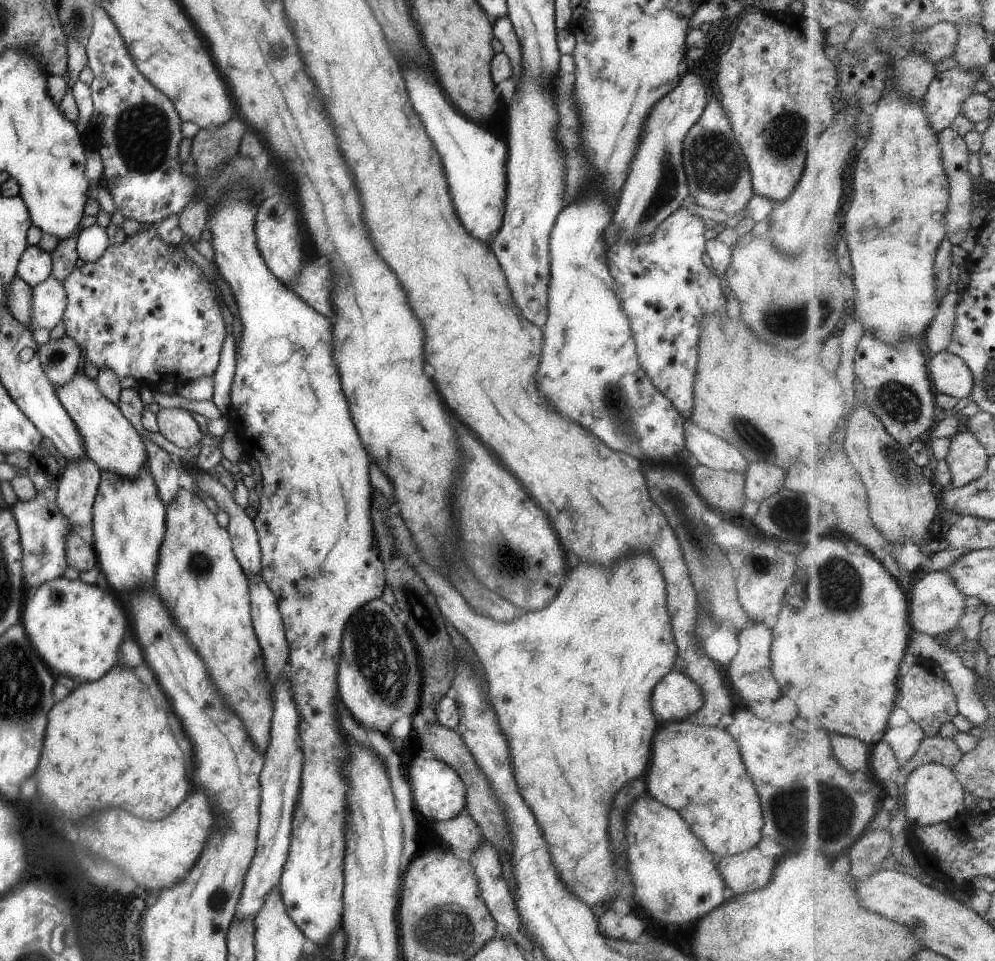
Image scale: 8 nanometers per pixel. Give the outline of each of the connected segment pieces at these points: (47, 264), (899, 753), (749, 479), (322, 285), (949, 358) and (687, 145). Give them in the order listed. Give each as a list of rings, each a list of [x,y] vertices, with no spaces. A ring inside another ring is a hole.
[[[28,245],[16,265],[15,274],[29,287],[35,287],[39,282],[50,277],[51,258],[49,253],[38,249],[36,245]]]
[[[912,721],[905,724],[905,726],[889,728],[886,731],[884,741],[893,748],[895,756],[899,758],[899,762],[903,766],[915,757],[921,747],[921,742],[925,738],[923,728],[917,722]]]
[[[751,462],[743,473],[743,494],[748,501],[761,502],[782,487],[785,487],[786,474],[771,464]]]
[[[320,260],[312,261],[301,267],[297,278],[291,284],[287,284],[286,288],[317,314],[321,314],[325,318],[333,318],[331,304],[327,300],[329,276],[331,276],[331,272],[329,272],[327,264],[321,266]]]
[[[944,351],[932,356],[928,362],[930,380],[937,393],[957,399],[971,399],[974,375],[959,356]]]
[[[711,100],[699,120],[687,130],[681,152],[689,198],[705,209],[723,210],[728,216],[739,214],[753,195],[747,162],[735,138],[719,100]]]

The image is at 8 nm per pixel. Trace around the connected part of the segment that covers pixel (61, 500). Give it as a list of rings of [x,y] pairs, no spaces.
[[[88,457],[67,462],[58,476],[55,503],[71,529],[92,523],[92,505],[99,482],[100,472]]]

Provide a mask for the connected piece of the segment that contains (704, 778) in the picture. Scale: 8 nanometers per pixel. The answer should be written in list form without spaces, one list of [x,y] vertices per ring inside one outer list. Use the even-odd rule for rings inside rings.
[[[684,719],[659,728],[651,738],[650,761],[643,776],[647,795],[675,810],[715,857],[749,850],[762,837],[762,812],[755,786],[723,724],[702,726]]]

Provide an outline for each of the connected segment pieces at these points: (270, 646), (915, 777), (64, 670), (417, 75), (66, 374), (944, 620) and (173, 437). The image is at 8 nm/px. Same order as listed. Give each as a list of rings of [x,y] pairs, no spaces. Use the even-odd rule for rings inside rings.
[[[260,572],[247,579],[250,598],[250,614],[255,636],[259,640],[271,685],[277,682],[279,672],[288,663],[288,645],[282,621],[271,590],[267,588]]]
[[[930,763],[917,768],[908,776],[905,785],[907,821],[916,825],[937,825],[955,821],[968,814],[965,810],[965,790],[958,775],[949,766]]]
[[[58,577],[35,587],[33,596],[23,601],[18,622],[33,651],[53,676],[65,675],[71,680],[79,678],[89,682],[103,676],[117,660],[115,652],[121,645],[126,624],[130,621],[126,606],[123,599],[107,587],[89,585],[80,579],[66,580],[64,577]]]
[[[407,60],[401,66],[401,72],[409,92],[411,106],[415,108],[419,120],[427,130],[427,136],[431,138],[435,150],[441,156],[453,208],[463,228],[477,240],[485,240],[491,232],[498,232],[502,224],[507,184],[505,144],[491,132],[483,130],[481,123],[469,122],[461,114],[457,114],[443,98],[435,80],[423,70],[419,70],[419,66],[413,66],[413,62]]]
[[[67,336],[59,340],[49,340],[37,348],[37,359],[53,390],[69,382],[76,374],[79,362],[79,348]]]
[[[947,571],[926,572],[921,580],[912,582],[907,588],[910,602],[910,622],[916,631],[925,635],[939,636],[939,634],[953,632],[959,626],[963,612],[967,608],[968,597],[963,596],[962,592],[957,590],[957,584],[953,584],[953,582],[955,580]]]
[[[161,408],[156,414],[158,432],[165,440],[182,449],[194,451],[202,439],[199,425],[181,408]]]

